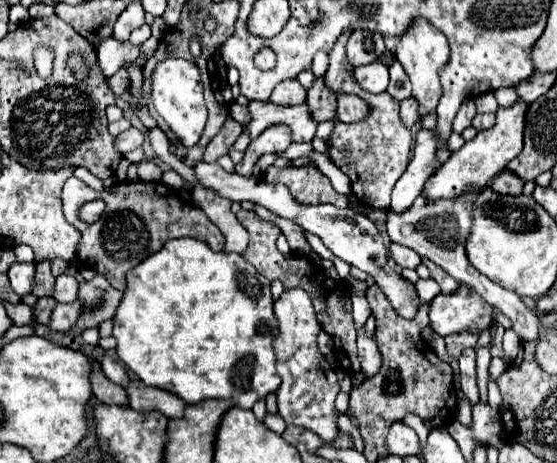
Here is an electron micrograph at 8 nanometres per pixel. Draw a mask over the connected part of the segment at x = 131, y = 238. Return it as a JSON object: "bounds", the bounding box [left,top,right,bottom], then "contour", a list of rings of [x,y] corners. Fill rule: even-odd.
{"bounds":[62,177,224,289],"contour":[[[70,177],[62,189],[64,215],[66,219],[82,233],[82,239],[76,247],[76,259],[94,269],[96,273],[108,277],[114,289],[124,289],[124,275],[138,263],[142,263],[148,255],[162,249],[168,239],[174,237],[194,237],[204,241],[212,251],[224,249],[224,235],[220,229],[204,215],[204,211],[188,201],[182,201],[178,191],[164,185],[162,181],[144,183],[144,181],[122,181],[104,191],[94,191],[84,185],[80,179]],[[92,199],[104,199],[106,207],[102,217],[96,223],[82,221],[74,211],[78,205],[84,205]],[[172,215],[172,223],[170,223]]]}

